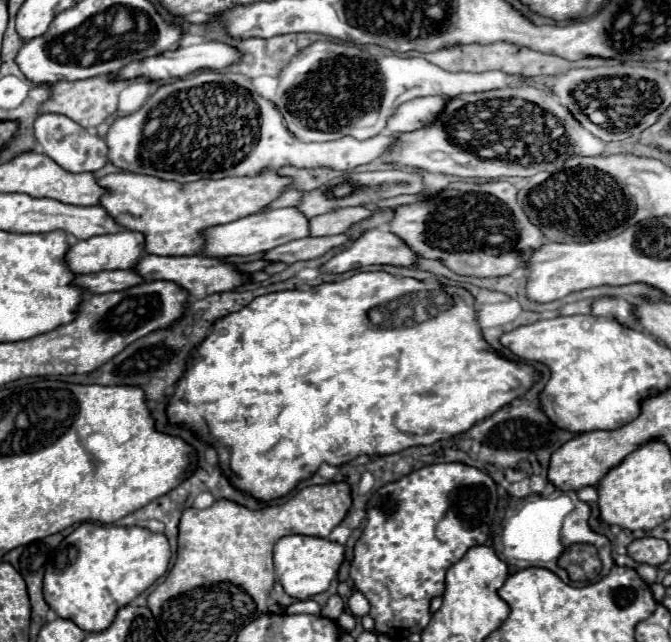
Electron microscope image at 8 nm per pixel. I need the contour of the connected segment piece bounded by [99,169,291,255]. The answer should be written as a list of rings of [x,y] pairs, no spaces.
[[[263,169],[251,177],[199,179],[193,183],[165,181],[149,175],[113,173],[99,179],[107,189],[101,205],[131,231],[139,231],[147,239],[147,253],[155,255],[199,255],[205,249],[205,231],[215,225],[225,225],[247,215],[261,213],[273,199],[291,187],[291,177],[279,175],[273,169]]]

